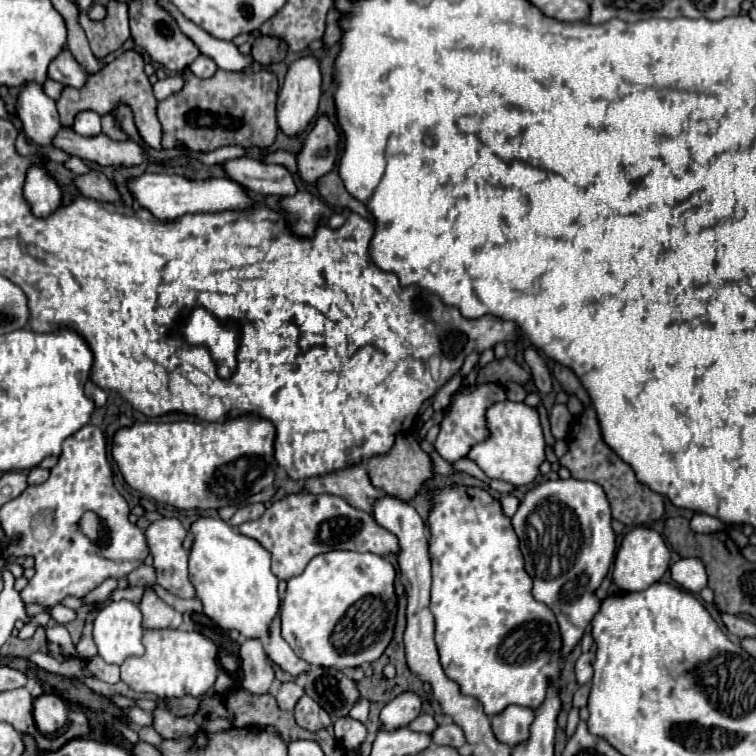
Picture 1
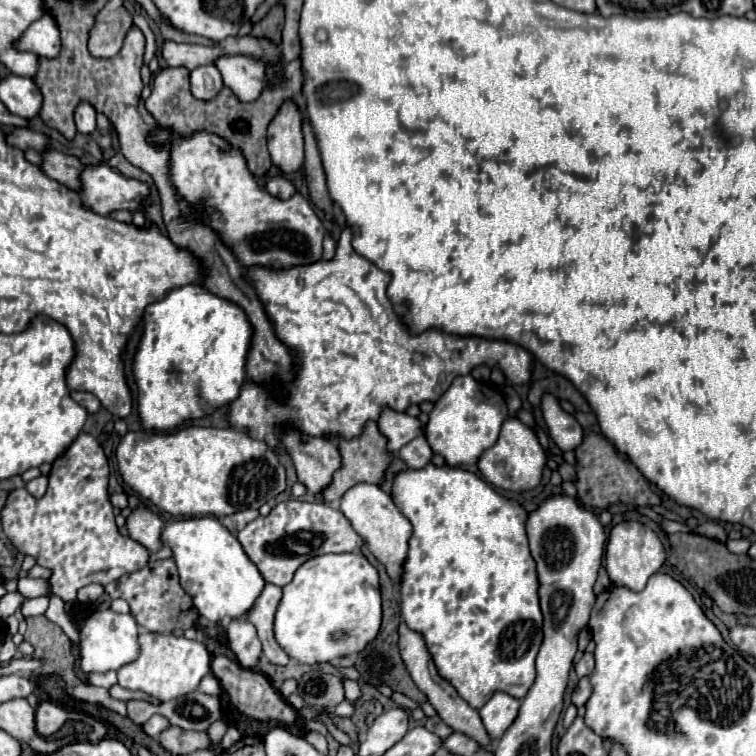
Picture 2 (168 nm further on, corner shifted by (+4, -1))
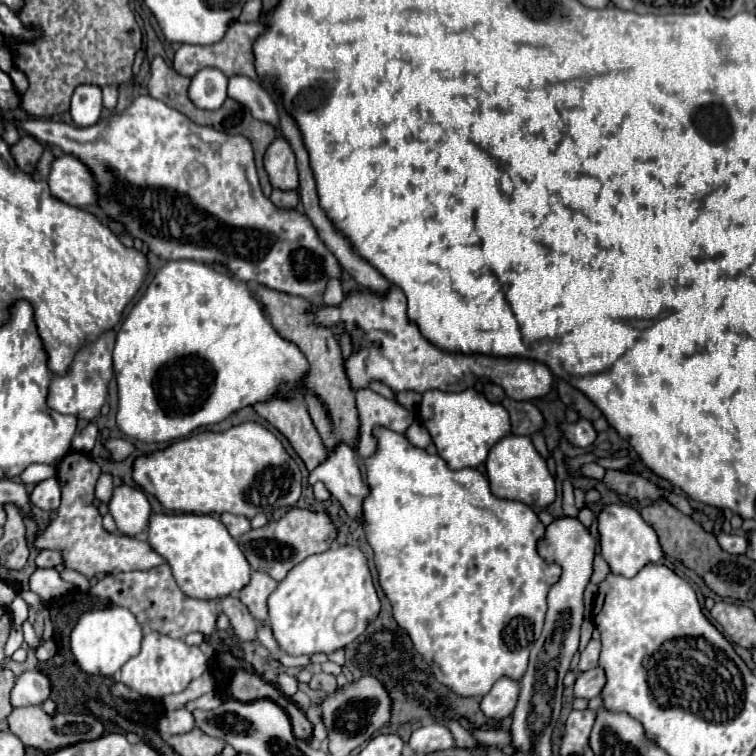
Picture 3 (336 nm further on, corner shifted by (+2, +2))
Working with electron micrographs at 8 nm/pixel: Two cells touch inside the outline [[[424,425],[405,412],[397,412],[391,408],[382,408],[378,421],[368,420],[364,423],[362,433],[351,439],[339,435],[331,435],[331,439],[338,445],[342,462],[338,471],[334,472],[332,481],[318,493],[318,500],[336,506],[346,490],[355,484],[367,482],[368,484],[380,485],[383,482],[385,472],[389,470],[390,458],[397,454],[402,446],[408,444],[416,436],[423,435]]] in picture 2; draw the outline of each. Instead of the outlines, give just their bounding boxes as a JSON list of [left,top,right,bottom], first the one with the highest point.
[[377,407,425,455],[318,421,393,506]]

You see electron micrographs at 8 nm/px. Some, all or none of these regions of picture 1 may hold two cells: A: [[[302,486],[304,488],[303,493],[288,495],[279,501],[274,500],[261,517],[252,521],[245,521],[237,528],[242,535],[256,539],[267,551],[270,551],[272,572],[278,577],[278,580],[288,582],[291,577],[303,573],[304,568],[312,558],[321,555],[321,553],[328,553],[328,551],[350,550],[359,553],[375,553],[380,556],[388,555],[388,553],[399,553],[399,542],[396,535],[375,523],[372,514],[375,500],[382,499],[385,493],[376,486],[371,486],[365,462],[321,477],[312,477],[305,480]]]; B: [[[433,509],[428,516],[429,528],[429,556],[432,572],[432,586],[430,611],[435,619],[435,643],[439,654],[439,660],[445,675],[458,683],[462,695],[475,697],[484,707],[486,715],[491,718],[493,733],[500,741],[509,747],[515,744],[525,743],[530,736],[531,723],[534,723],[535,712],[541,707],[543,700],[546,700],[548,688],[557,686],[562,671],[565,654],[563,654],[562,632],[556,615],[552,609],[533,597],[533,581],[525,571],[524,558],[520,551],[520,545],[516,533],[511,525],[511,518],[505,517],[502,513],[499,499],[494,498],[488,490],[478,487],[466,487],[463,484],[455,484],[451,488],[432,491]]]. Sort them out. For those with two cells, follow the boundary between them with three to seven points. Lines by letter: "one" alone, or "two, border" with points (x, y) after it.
A: two, border (304, 491), (336, 494), (353, 506), (371, 513)
B: two, border (535, 711), (528, 706), (510, 704), (491, 718)

